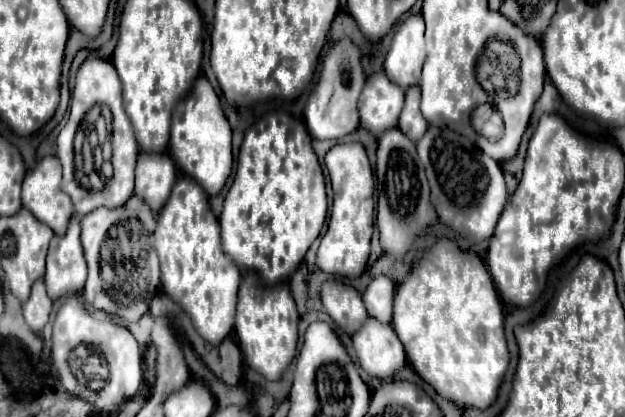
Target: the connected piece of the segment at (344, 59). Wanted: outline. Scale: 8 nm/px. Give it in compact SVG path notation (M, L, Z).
M342 38L326 52L318 86L310 94L304 110L304 122L312 138L338 140L358 128L356 102L360 96L360 90L364 88L364 82L366 82L366 76L360 64L360 50L350 42L350 38Z

